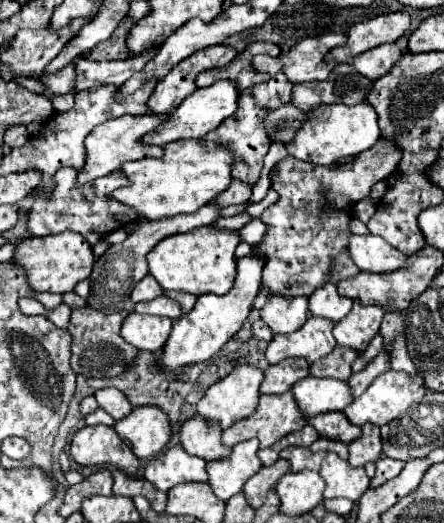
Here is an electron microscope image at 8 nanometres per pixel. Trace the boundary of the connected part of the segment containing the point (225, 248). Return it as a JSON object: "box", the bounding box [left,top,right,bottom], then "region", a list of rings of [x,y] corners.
{"box":[148,226,238,296],"region":[[[208,226],[196,228],[186,234],[174,234],[164,238],[148,256],[148,270],[164,292],[180,290],[194,296],[202,294],[226,294],[236,278],[234,250],[238,246],[238,234],[234,230],[216,232]]]}

